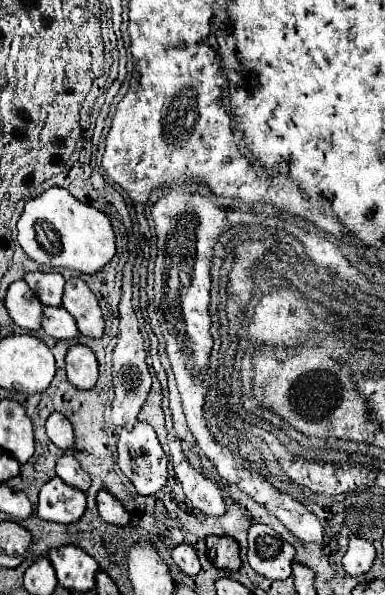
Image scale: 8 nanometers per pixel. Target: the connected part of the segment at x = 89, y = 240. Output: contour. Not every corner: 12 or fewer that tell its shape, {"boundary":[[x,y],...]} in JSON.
{"boundary":[[51,187],[25,205],[17,241],[33,261],[97,273],[111,221]]}

